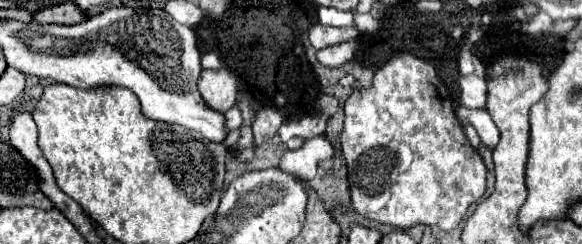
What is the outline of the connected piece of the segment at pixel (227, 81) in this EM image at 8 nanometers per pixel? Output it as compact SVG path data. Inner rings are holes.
M202 69L198 87L204 101L220 113L226 113L236 103L238 81L228 69Z

